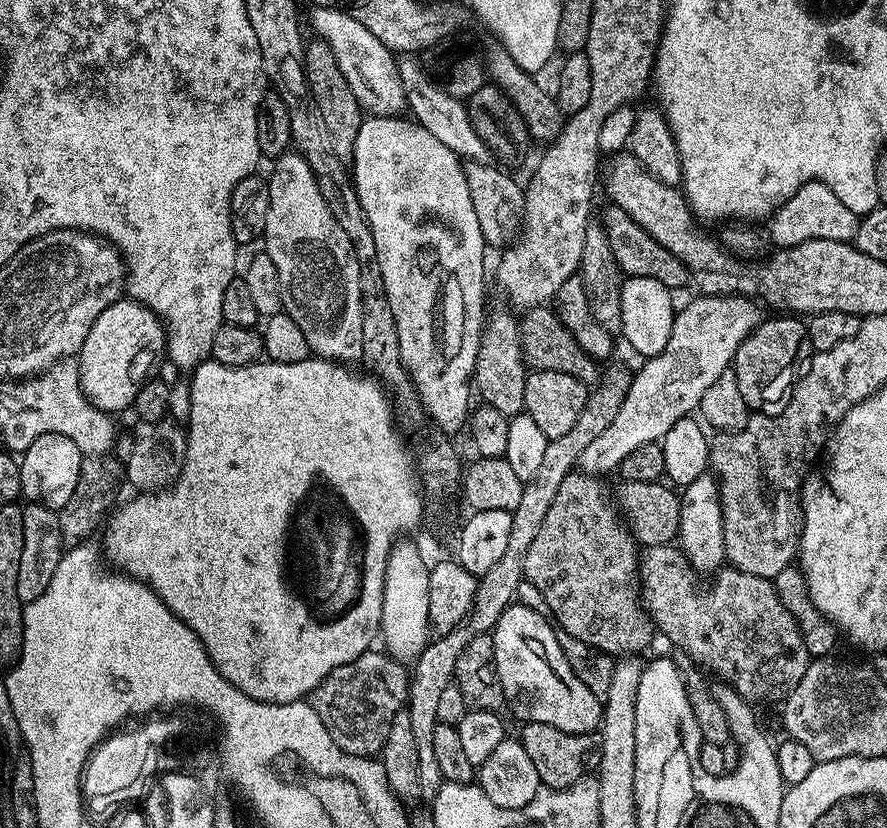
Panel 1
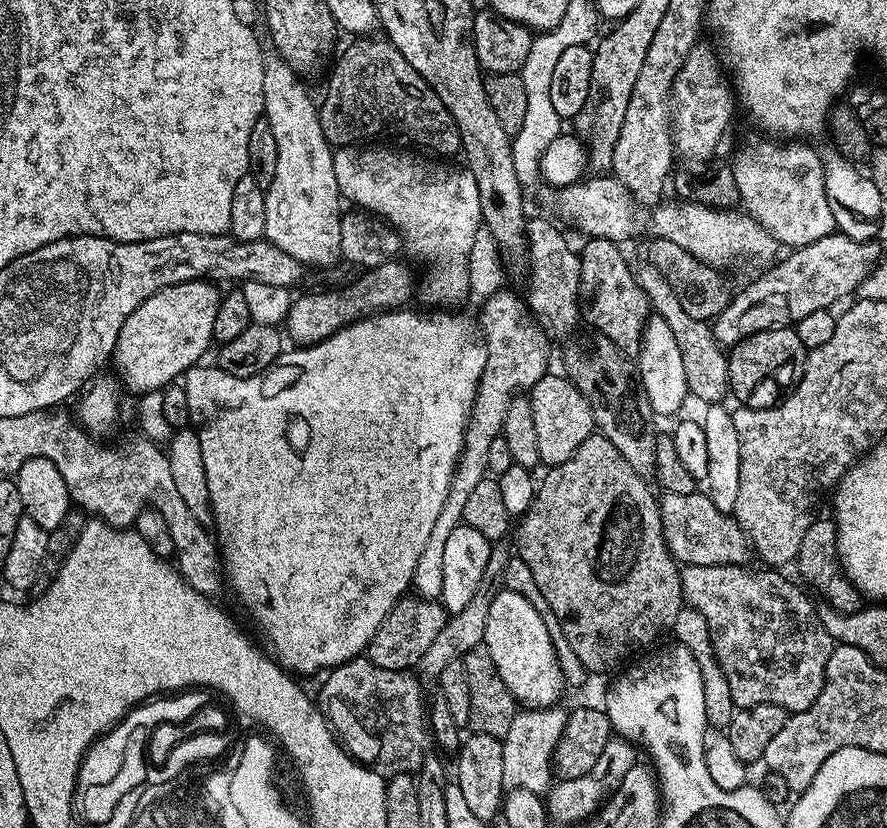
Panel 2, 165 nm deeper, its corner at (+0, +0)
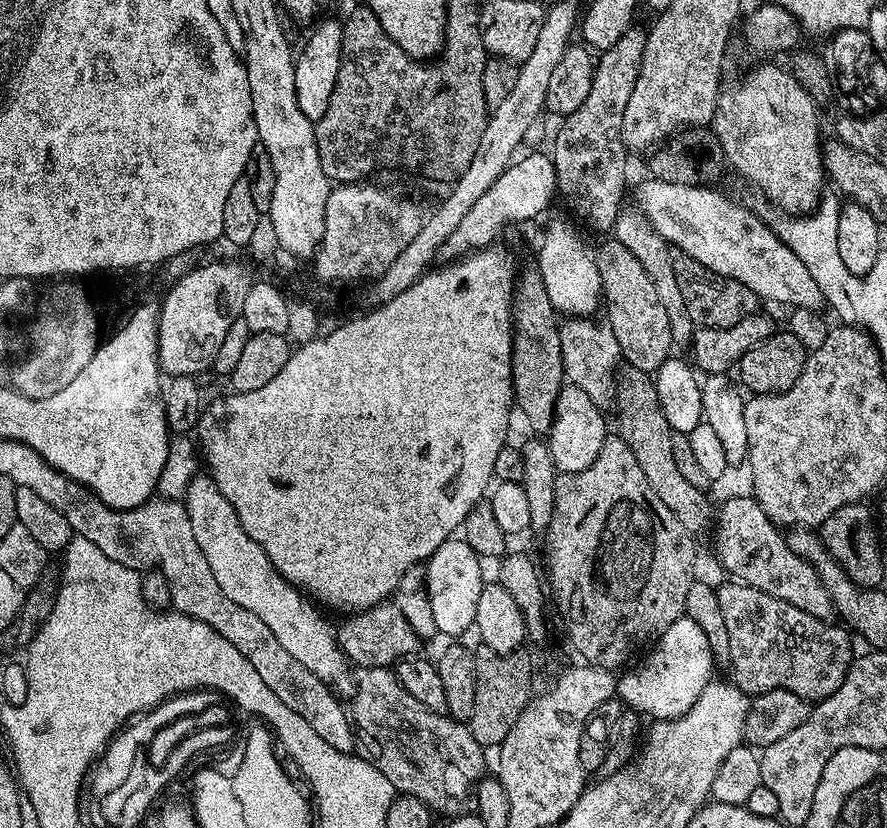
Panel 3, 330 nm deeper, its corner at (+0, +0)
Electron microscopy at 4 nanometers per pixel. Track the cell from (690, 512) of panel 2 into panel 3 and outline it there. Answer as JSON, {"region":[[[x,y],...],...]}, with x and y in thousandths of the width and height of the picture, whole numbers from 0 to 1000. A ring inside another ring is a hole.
{"region":[[[847,598],[825,599],[816,609],[816,639],[812,643],[812,674],[822,697],[829,698],[835,705],[844,705],[847,710],[859,713],[873,722],[882,722],[882,727],[891,727],[891,732],[900,732],[900,737],[909,737],[918,746],[930,751],[937,750],[940,744],[938,723],[931,717],[931,708],[927,708],[927,698],[913,684],[908,671],[895,669],[888,658],[888,649],[859,616],[859,611]]]}

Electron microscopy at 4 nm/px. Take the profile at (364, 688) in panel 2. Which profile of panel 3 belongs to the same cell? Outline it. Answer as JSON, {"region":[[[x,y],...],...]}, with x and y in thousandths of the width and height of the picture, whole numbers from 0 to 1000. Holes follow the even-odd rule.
{"region":[[[410,804],[405,808],[406,813],[400,813],[399,826],[401,821],[401,843],[395,853],[395,870],[399,876],[401,893],[407,905],[411,903],[414,917],[424,924],[424,929],[431,935],[435,935],[435,940],[443,949],[446,950],[448,958],[457,961],[466,961],[481,971],[484,977],[493,978],[492,976],[505,976],[510,971],[510,966],[523,966],[533,960],[534,953],[547,941],[548,932],[546,932],[546,913],[548,913],[547,905],[541,902],[541,897],[534,891],[531,879],[526,873],[517,870],[511,870],[508,865],[499,860],[486,860],[480,853],[476,853],[476,848],[471,848],[471,843],[467,843],[464,838],[455,832],[454,826],[451,826],[445,815],[436,806]]]}

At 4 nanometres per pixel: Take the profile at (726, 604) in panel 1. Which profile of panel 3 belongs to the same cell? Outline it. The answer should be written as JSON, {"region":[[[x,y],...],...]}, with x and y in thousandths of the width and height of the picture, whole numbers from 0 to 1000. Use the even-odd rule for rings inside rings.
{"region":[[[821,703],[811,707],[809,732],[814,732],[814,746],[818,746],[818,766],[823,766],[823,790],[820,796],[825,801],[825,816],[831,831],[841,838],[856,838],[868,833],[891,833],[912,848],[930,845],[945,829],[949,829],[949,819],[954,819],[954,809],[963,801],[961,778],[956,774],[957,764],[947,758],[937,758],[937,752],[909,742],[909,737],[900,737],[900,732],[891,732],[891,727],[882,727],[882,722],[873,722],[844,705]]]}

